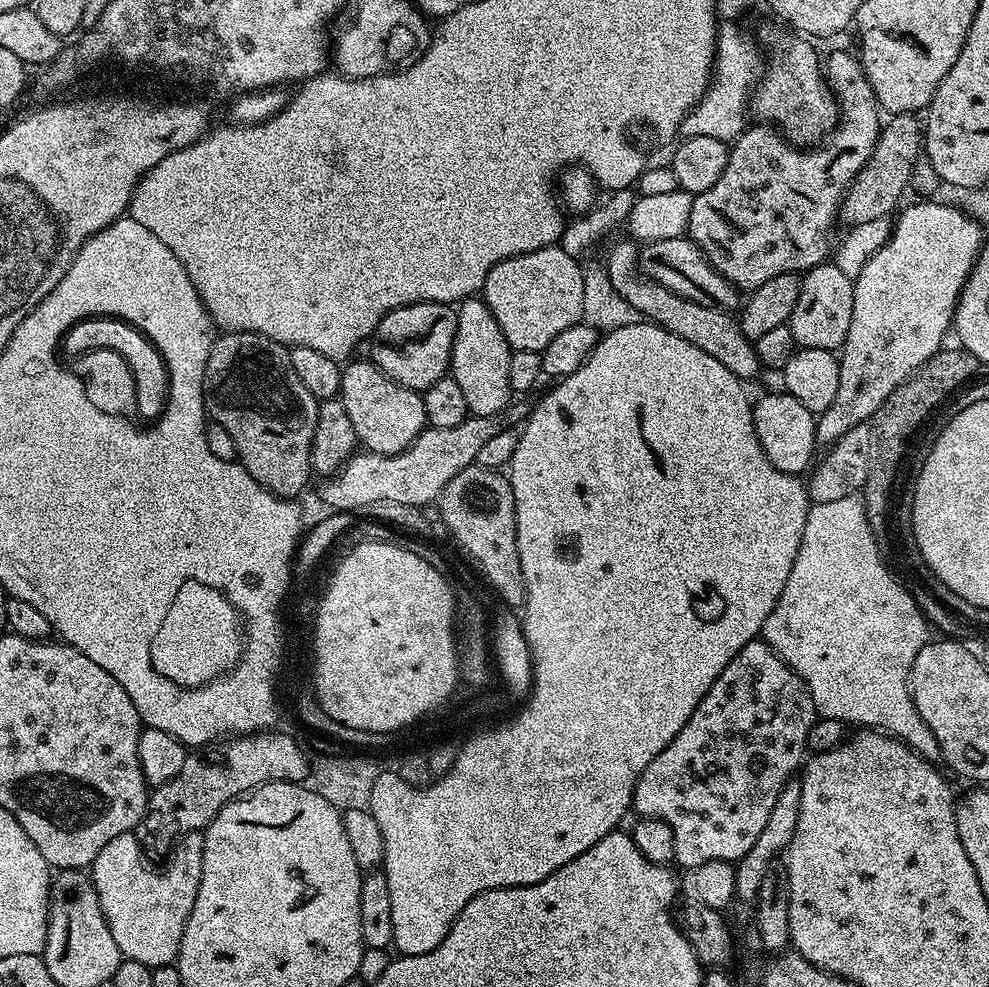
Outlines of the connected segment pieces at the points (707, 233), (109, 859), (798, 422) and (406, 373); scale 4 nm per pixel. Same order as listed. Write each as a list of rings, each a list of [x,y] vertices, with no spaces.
[[[832,52],[822,67],[839,103],[852,104],[852,113],[833,133],[832,144],[799,152],[787,143],[776,144],[775,131],[745,131],[731,145],[722,178],[710,190],[693,195],[687,239],[741,293],[751,294],[778,274],[803,274],[829,259],[834,248],[833,241],[828,241],[832,219],[837,219],[845,192],[875,149],[882,118],[859,59],[853,53]]]
[[[203,831],[183,837],[171,856],[168,876],[144,868],[146,853],[143,846],[132,832],[123,832],[102,846],[90,869],[102,914],[110,926],[110,934],[114,934],[114,942],[118,942],[121,957],[142,962],[151,969],[171,965],[179,957],[184,927],[202,886]]]
[[[779,391],[772,392],[752,404],[754,430],[766,458],[775,468],[783,472],[800,474],[803,473],[804,467],[807,469],[813,463],[812,451],[818,448],[816,438],[818,420],[813,412],[802,406],[802,402],[798,402],[798,398],[789,396],[787,391]]]
[[[426,302],[402,306],[378,322],[371,341],[370,359],[397,384],[423,390],[449,371],[455,337],[456,308],[453,305]]]

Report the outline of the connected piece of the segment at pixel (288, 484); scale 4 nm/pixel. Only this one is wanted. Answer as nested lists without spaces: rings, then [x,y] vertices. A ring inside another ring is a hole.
[[[224,332],[215,337],[204,371],[204,411],[215,423],[226,426],[234,438],[238,462],[272,495],[296,498],[307,486],[308,476],[313,475],[312,443],[319,409],[314,394],[302,386],[294,366],[290,366],[290,351],[285,345],[253,332]]]

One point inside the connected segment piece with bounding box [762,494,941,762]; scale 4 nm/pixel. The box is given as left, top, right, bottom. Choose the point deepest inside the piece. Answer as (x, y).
(845, 625)

